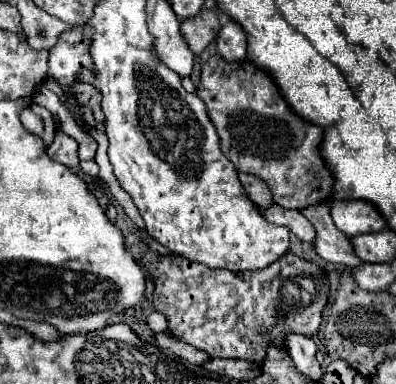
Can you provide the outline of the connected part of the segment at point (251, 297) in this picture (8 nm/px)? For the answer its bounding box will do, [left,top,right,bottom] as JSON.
[142,251,330,365]

